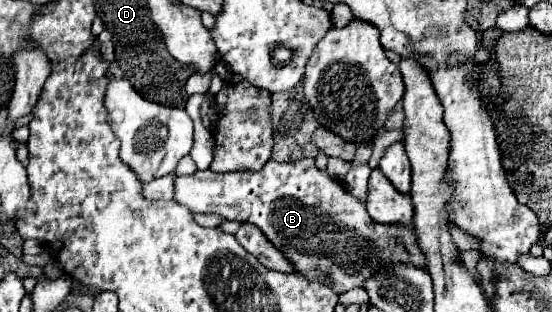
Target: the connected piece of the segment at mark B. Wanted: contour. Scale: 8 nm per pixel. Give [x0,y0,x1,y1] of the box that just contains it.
[175,158,425,292]

